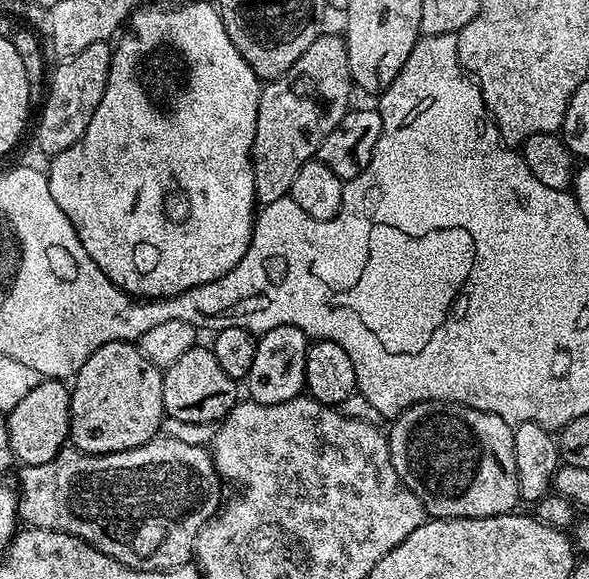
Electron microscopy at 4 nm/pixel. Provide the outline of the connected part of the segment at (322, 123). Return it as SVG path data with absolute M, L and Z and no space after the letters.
M328 32L321 33L281 78L263 83L252 145L252 175L257 203L289 197L298 168L319 155L322 140L338 128L338 120L348 113L351 94L354 94L354 83L348 63L348 43L341 35L339 38Z

